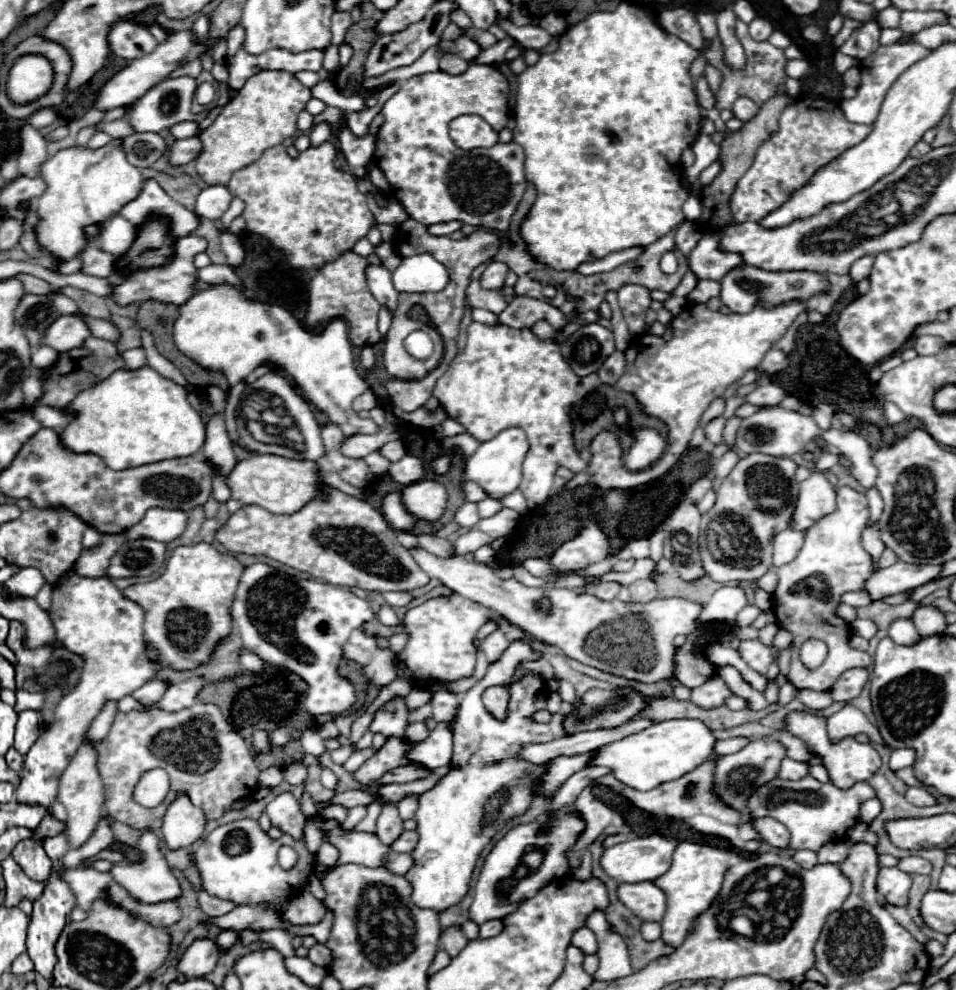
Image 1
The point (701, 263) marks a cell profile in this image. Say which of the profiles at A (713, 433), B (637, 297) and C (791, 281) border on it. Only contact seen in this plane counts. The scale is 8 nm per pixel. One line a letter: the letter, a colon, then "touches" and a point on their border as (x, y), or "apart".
A: apart
B: apart
C: touches (729, 271)

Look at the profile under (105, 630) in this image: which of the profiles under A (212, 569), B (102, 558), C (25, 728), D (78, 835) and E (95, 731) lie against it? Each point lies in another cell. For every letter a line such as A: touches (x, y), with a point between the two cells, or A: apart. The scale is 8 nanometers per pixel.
A: touches (143, 628)
B: touches (87, 577)
C: touches (35, 740)
D: touches (67, 766)
E: touches (98, 713)

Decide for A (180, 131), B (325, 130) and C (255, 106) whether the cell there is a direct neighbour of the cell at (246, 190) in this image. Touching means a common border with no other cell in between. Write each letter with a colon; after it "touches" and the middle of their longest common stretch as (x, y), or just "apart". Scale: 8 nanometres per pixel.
A: apart
B: touches (321, 144)
C: touches (253, 162)

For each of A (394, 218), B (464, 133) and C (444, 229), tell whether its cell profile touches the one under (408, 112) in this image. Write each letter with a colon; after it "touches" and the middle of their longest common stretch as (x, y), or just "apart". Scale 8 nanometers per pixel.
A: touches (401, 205)
B: touches (474, 147)
C: touches (446, 221)

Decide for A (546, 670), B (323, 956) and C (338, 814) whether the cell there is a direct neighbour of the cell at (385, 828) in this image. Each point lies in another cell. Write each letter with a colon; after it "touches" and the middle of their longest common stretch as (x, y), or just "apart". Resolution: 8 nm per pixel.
A: apart
B: apart
C: apart

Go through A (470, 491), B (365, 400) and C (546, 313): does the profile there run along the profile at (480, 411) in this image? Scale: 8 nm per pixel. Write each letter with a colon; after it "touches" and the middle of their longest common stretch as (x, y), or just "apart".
A: apart
B: apart
C: touches (513, 327)

